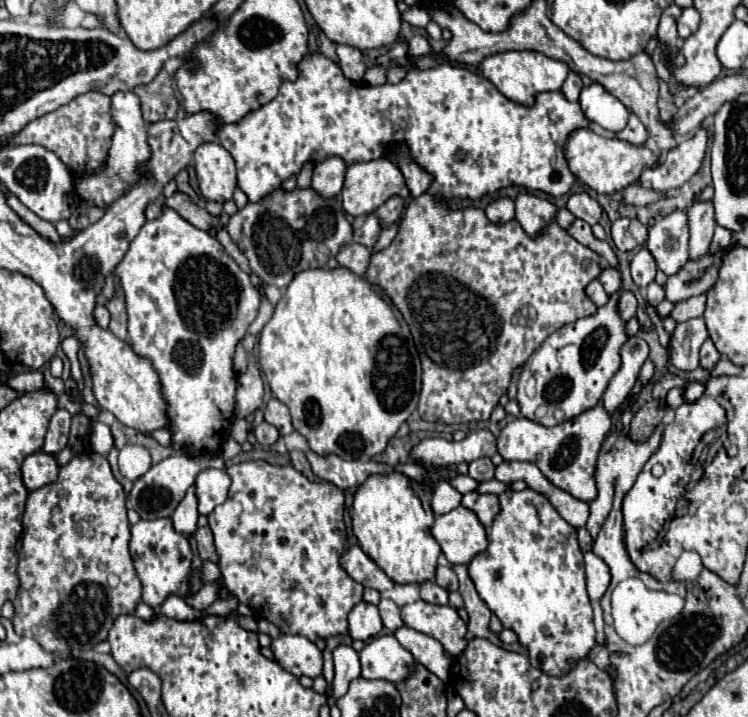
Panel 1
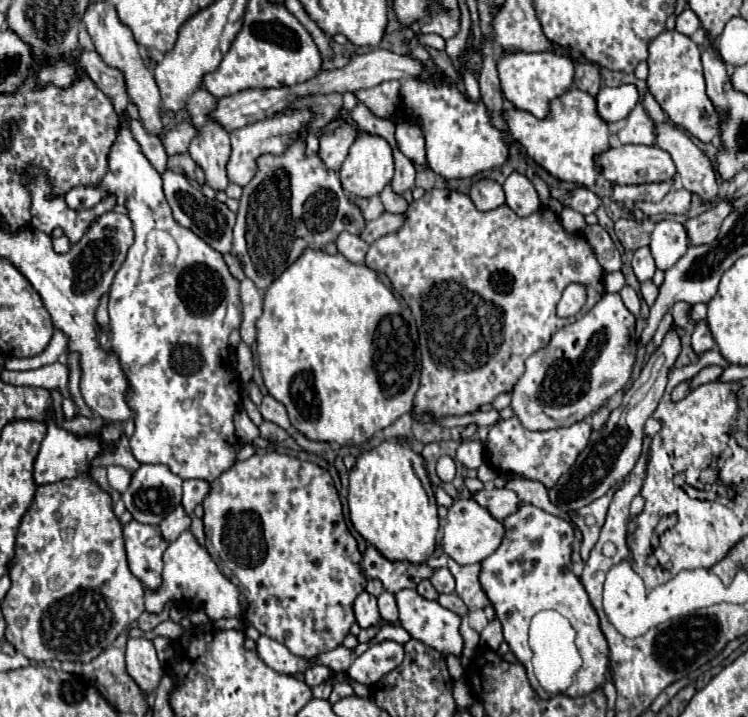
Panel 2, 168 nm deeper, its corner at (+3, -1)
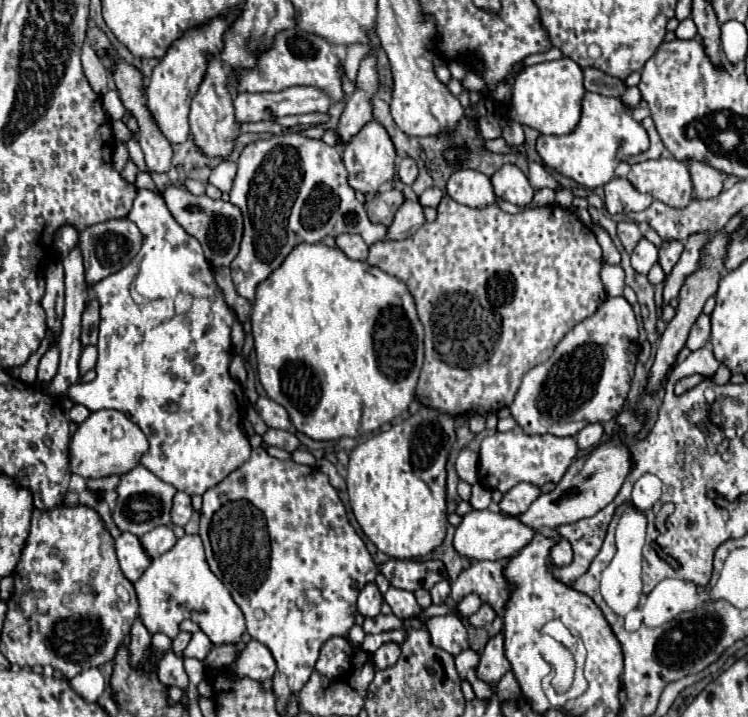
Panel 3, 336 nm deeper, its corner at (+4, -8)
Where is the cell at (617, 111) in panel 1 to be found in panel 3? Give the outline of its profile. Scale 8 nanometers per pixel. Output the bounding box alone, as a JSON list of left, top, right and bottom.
[621,88,641,108]

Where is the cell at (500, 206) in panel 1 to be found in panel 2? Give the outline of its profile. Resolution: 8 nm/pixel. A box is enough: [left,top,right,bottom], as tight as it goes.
[470,179,506,211]

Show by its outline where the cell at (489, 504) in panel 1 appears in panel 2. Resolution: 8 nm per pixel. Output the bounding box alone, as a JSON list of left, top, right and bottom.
[472,489,520,519]

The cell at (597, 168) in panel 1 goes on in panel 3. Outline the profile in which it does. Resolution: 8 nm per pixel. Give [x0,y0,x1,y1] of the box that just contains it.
[627,158,693,208]

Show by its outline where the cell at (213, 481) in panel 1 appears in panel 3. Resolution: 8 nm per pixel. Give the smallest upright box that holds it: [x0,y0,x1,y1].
[171,492,193,526]

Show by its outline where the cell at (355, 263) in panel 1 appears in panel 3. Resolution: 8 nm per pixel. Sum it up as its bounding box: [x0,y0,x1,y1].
[337,234,369,262]

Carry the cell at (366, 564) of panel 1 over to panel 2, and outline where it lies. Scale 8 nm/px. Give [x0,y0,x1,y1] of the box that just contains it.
[362,547,432,593]

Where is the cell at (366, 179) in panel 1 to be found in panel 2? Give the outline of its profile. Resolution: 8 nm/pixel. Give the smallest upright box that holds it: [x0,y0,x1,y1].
[340,133,394,197]

